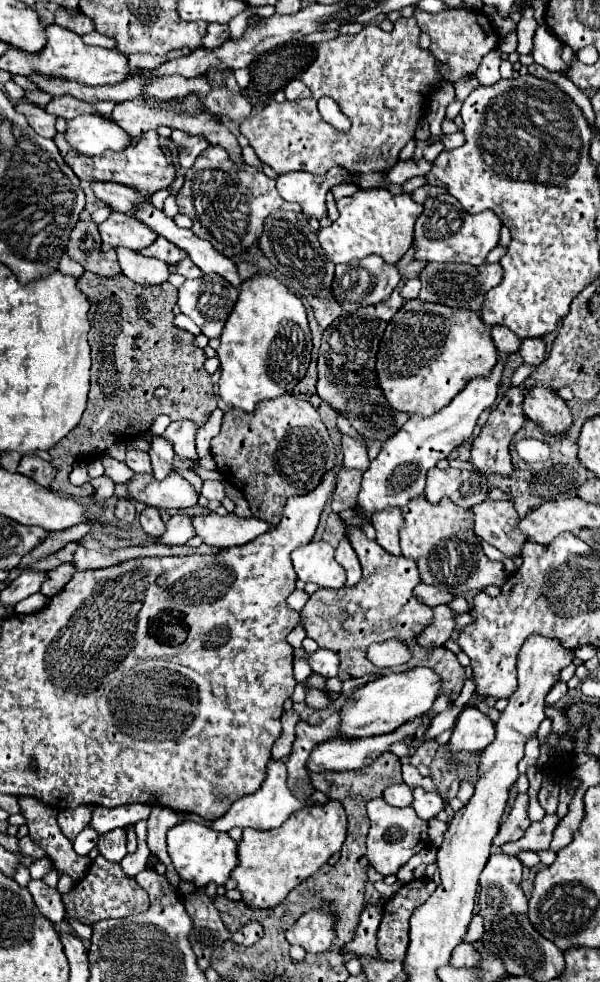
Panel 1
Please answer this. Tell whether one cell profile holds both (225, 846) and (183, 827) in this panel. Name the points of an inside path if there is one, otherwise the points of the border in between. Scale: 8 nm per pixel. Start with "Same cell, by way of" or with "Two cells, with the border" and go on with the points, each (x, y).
Same cell, by way of (218, 848)

